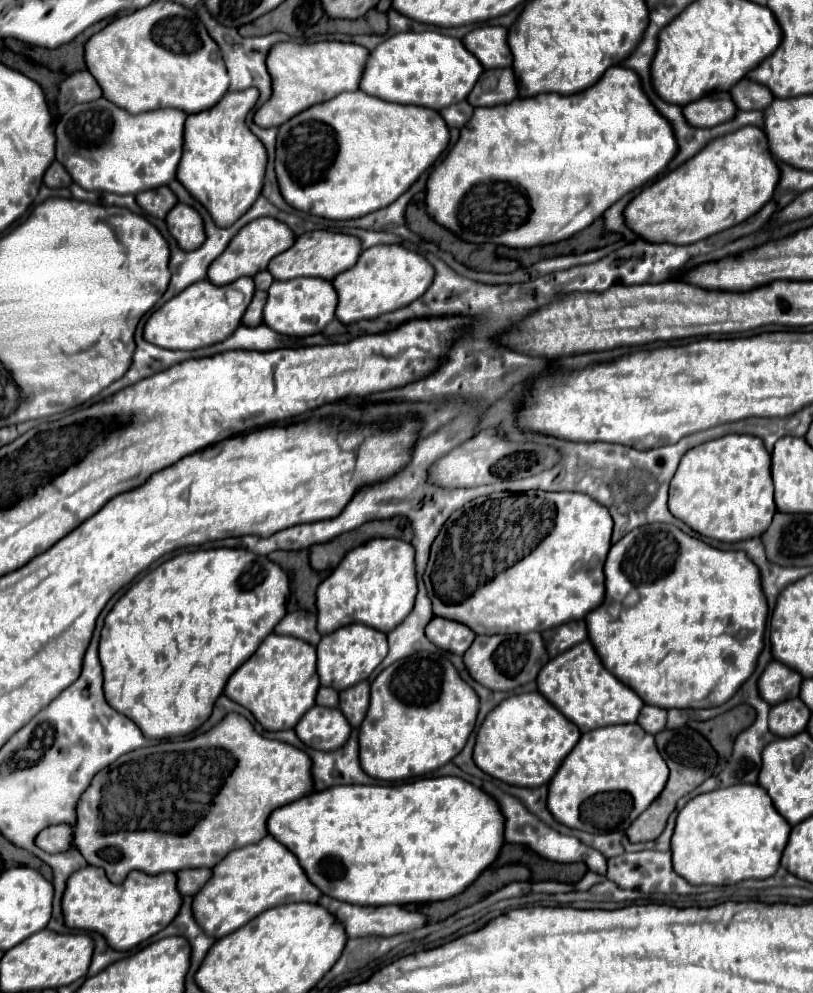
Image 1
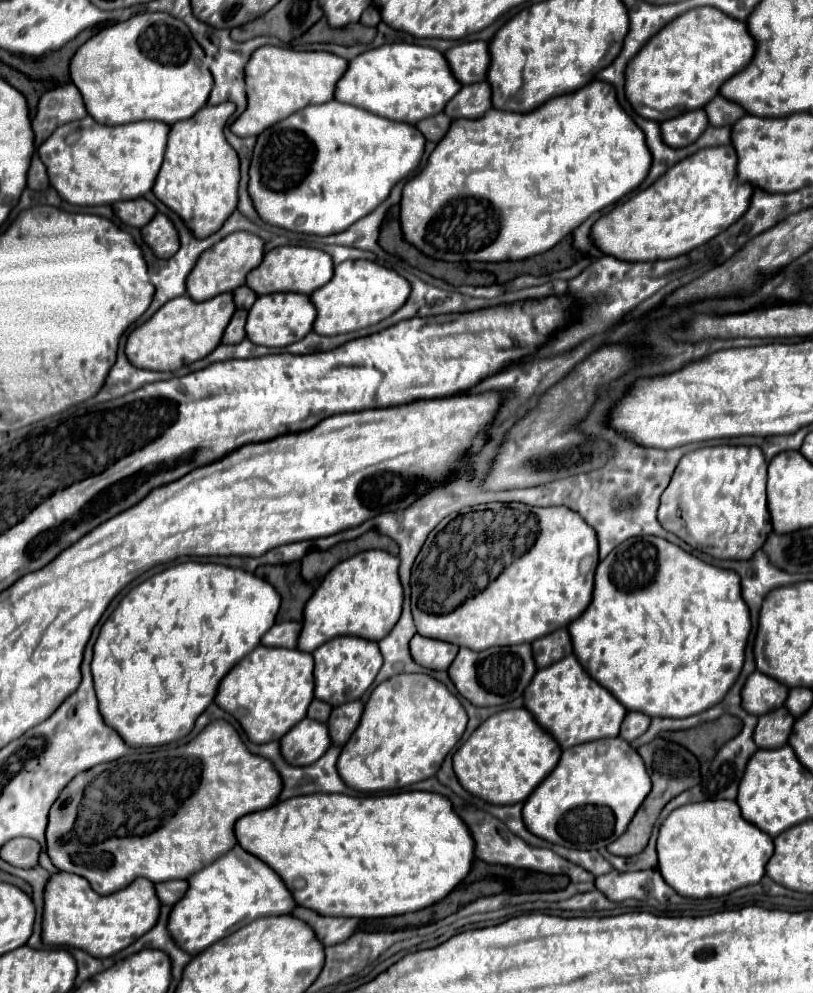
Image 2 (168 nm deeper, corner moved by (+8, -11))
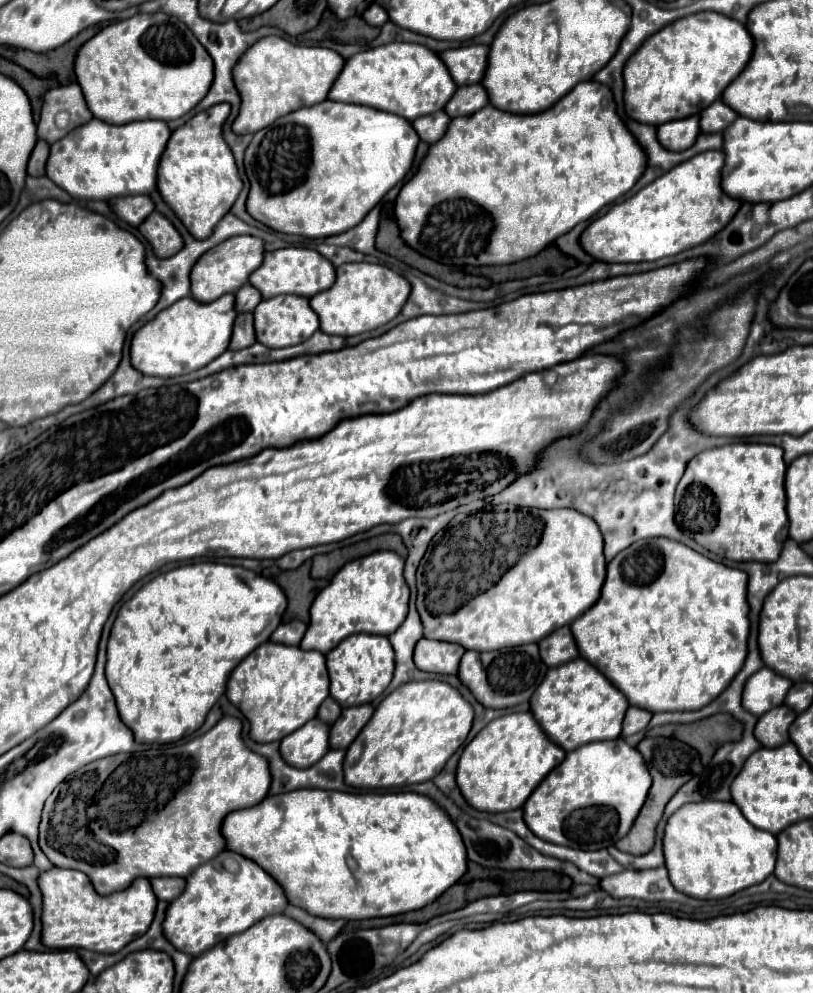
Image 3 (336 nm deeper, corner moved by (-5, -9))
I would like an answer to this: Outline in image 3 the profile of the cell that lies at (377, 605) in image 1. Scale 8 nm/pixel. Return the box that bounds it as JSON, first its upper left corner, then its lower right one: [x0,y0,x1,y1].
[299,551,409,655]

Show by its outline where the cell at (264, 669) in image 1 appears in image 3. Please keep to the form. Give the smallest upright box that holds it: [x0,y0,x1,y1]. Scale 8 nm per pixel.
[225,641,329,743]

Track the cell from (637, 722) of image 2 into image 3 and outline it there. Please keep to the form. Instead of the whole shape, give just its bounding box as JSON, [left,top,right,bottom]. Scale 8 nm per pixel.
[623,707,651,737]

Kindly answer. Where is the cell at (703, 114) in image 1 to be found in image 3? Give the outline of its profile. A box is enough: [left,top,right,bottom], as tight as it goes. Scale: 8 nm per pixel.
[657,115,701,151]

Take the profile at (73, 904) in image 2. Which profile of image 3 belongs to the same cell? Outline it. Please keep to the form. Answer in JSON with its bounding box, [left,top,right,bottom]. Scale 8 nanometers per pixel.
[39,867,157,953]

